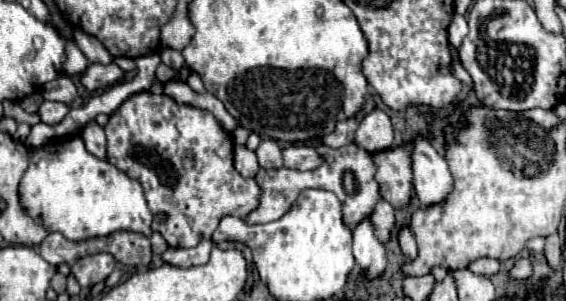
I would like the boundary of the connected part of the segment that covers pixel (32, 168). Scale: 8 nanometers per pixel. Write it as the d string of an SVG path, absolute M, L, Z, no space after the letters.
M81 137L71 139L53 139L45 143L41 149L33 151L31 163L19 181L19 203L29 217L41 217L43 227L47 231L57 231L65 235L69 241L83 241L89 237L103 237L115 231L139 231L143 235L151 235L153 215L147 209L143 189L137 181L131 181L123 171L111 165L105 159L91 155Z

